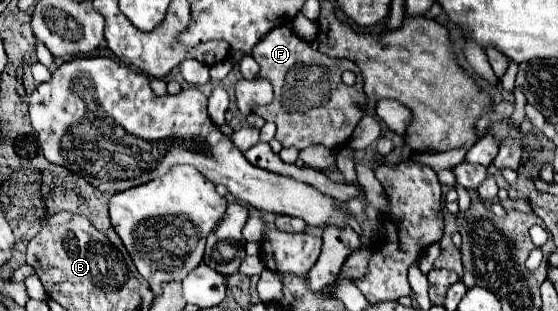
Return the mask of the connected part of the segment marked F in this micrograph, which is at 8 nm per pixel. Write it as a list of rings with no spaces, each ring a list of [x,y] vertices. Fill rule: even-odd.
[[[276,27],[264,35],[252,49],[252,57],[260,65],[258,79],[268,79],[274,85],[272,103],[256,107],[256,115],[276,123],[276,139],[282,147],[306,149],[310,145],[324,145],[328,149],[340,149],[348,143],[354,127],[364,115],[360,107],[368,103],[362,89],[362,71],[352,61],[332,59],[320,53],[288,27]],[[346,69],[356,73],[356,85],[352,87],[342,83],[342,73]]]

